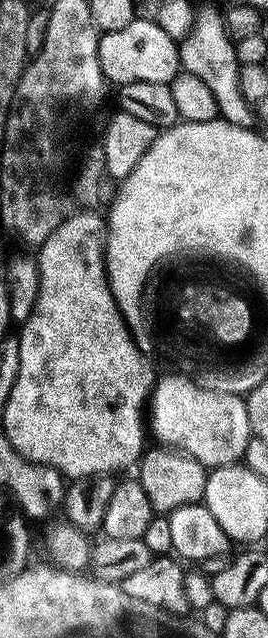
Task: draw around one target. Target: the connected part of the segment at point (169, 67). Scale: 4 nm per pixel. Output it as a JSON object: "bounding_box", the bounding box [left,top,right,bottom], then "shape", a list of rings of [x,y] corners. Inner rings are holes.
{"bounding_box":[98,17,180,85],"shape":[[[135,17],[132,25],[124,25],[124,29],[103,31],[98,36],[98,56],[103,80],[114,82],[114,85],[131,83],[132,81],[156,81],[171,83],[178,76],[180,60],[178,43],[153,18]]]}

